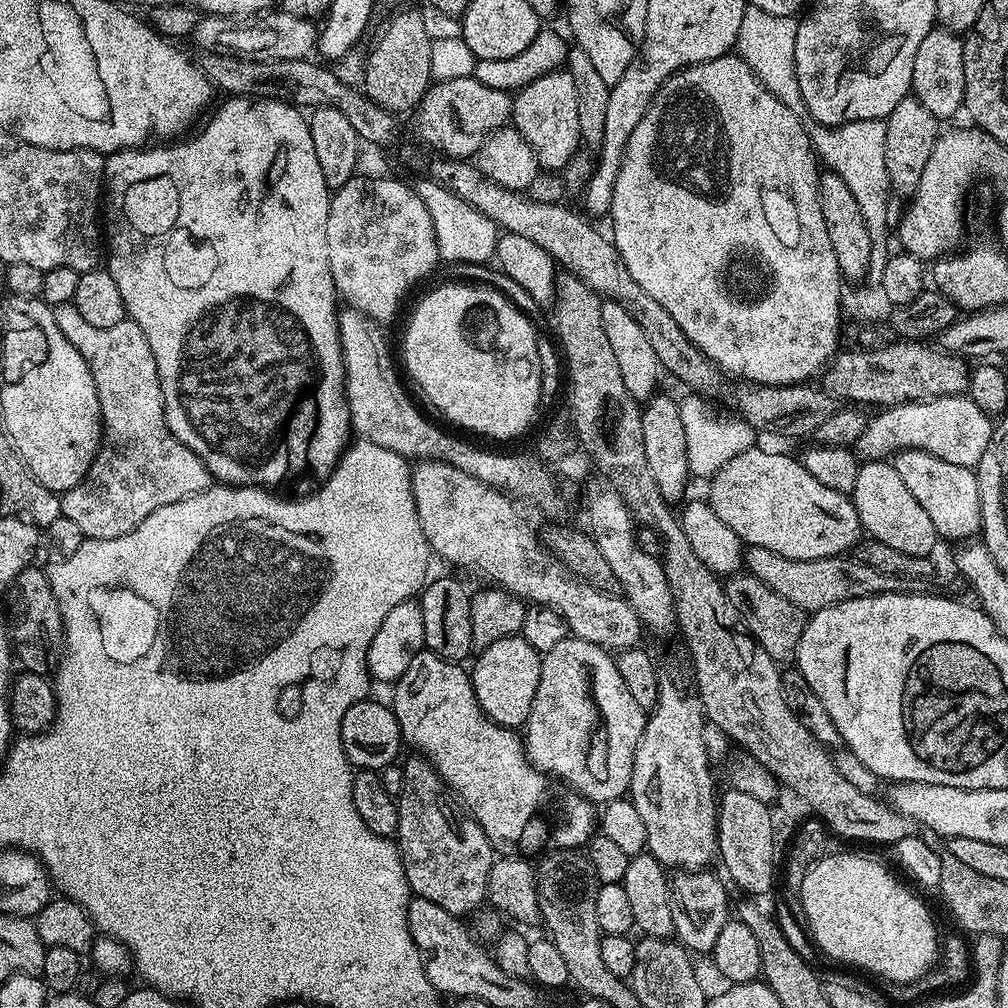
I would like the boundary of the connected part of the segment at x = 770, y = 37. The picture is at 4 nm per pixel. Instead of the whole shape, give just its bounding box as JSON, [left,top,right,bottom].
[735,6,800,105]

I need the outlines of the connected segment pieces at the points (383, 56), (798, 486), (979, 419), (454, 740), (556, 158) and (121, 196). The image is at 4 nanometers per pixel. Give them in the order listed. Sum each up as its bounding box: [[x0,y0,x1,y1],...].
[[362,10,432,114],[710,447,862,560],[858,394,994,469],[390,650,598,858],[511,70,581,170],[104,96,353,489]]

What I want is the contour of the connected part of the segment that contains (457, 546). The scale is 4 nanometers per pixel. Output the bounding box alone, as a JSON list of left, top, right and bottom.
[412,460,641,650]

